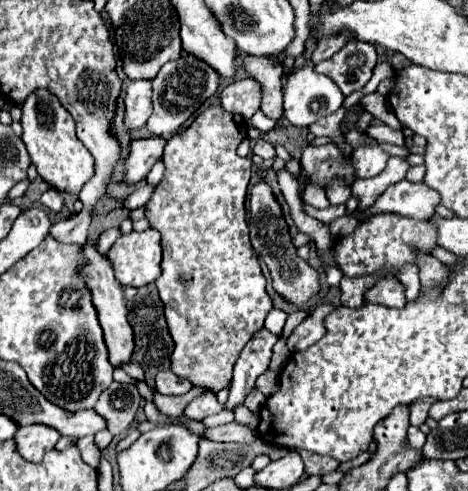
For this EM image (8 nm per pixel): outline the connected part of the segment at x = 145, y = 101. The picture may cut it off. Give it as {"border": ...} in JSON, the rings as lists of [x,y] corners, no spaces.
{"border":[[[134,80],[126,92],[126,124],[134,130],[144,126],[152,114],[152,80]]]}

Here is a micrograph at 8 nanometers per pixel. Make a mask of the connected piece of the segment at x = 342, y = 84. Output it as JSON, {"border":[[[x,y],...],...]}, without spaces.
{"border":[[[348,42],[330,60],[316,64],[316,70],[332,78],[342,94],[352,94],[362,90],[372,76],[376,66],[376,48],[368,42]]]}

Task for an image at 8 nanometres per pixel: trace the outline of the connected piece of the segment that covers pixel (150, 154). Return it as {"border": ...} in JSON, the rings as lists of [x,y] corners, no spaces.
{"border":[[[160,136],[132,140],[130,156],[126,160],[126,182],[128,184],[138,184],[140,180],[146,178],[150,168],[162,158],[164,144],[166,140]]]}

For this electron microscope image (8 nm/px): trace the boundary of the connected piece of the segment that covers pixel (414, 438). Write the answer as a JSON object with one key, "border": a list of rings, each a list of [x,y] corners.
{"border":[[[410,426],[410,428],[408,428],[408,446],[412,446],[412,448],[422,448],[424,442],[426,442],[426,434],[422,434],[418,426]]]}

